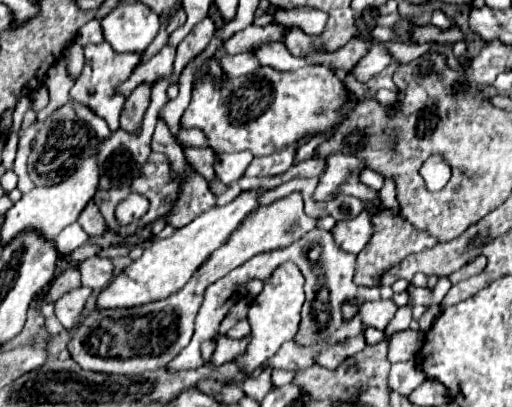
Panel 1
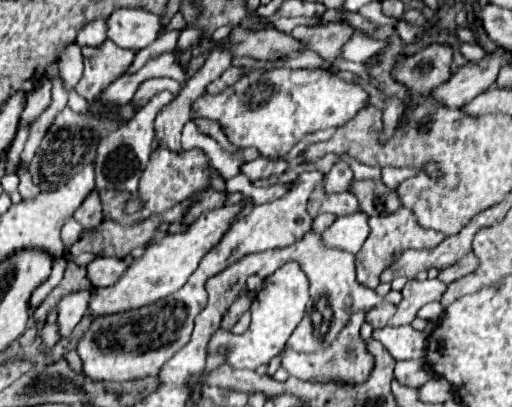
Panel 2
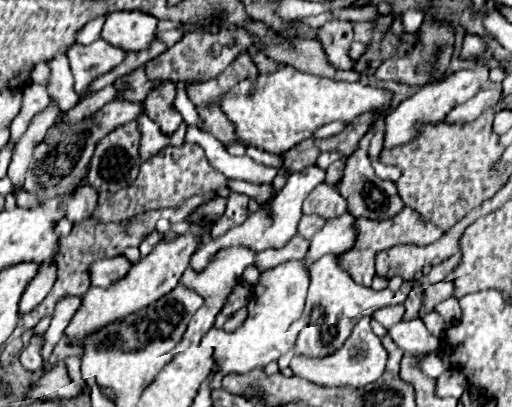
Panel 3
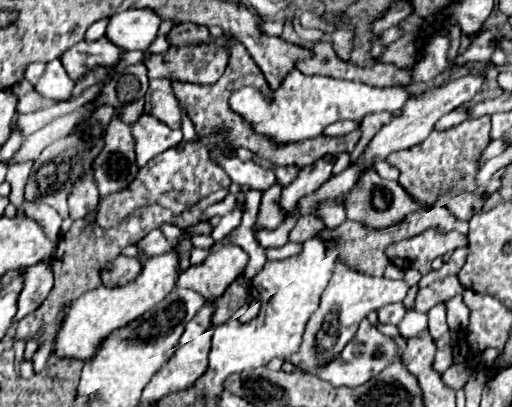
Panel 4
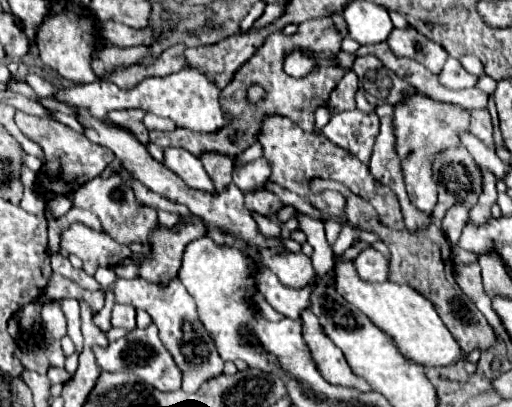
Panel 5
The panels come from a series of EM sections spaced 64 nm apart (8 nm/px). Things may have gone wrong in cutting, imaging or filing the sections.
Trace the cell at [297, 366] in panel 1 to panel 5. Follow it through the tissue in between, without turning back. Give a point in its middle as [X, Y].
[140, 352]

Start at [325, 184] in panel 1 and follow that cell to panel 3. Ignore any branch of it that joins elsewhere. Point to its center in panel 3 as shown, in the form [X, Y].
[334, 174]

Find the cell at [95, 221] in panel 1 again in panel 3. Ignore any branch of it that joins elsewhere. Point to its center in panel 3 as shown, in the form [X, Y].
[80, 206]

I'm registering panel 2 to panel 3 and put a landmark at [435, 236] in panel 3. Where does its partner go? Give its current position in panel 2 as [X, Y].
[442, 234]

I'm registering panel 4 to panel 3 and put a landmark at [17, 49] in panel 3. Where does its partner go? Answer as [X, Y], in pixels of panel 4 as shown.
[17, 50]

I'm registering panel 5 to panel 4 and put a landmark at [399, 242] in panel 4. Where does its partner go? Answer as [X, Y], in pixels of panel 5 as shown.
[119, 245]

